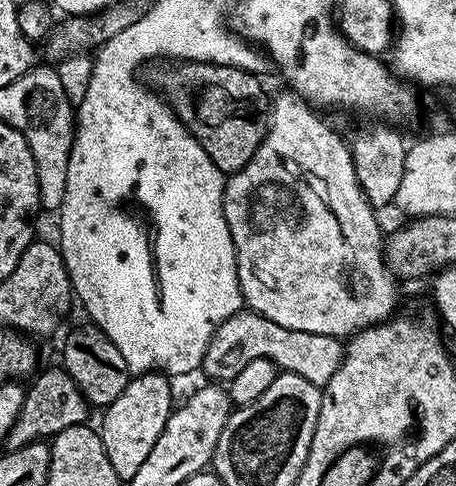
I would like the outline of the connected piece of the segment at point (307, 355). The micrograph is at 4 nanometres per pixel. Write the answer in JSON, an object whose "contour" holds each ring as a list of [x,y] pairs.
{"contour":[[[241,309],[234,317],[230,317],[226,321],[222,321],[222,325],[218,325],[218,329],[212,334],[212,340],[210,345],[206,349],[206,357],[204,358],[204,365],[202,368],[203,374],[208,374],[207,378],[212,381],[227,381],[233,379],[235,375],[241,371],[245,365],[250,361],[258,361],[258,357],[266,357],[270,361],[274,361],[274,365],[281,372],[289,371],[294,373],[298,377],[306,377],[306,381],[310,381],[314,386],[323,389],[325,385],[330,381],[330,377],[334,377],[334,373],[338,373],[338,365],[344,360],[344,348],[345,344],[341,342],[335,335],[323,335],[322,333],[302,333],[302,329],[290,329],[286,325],[278,325],[274,321],[270,321],[266,317],[262,317],[257,311],[250,311],[247,309]]]}

